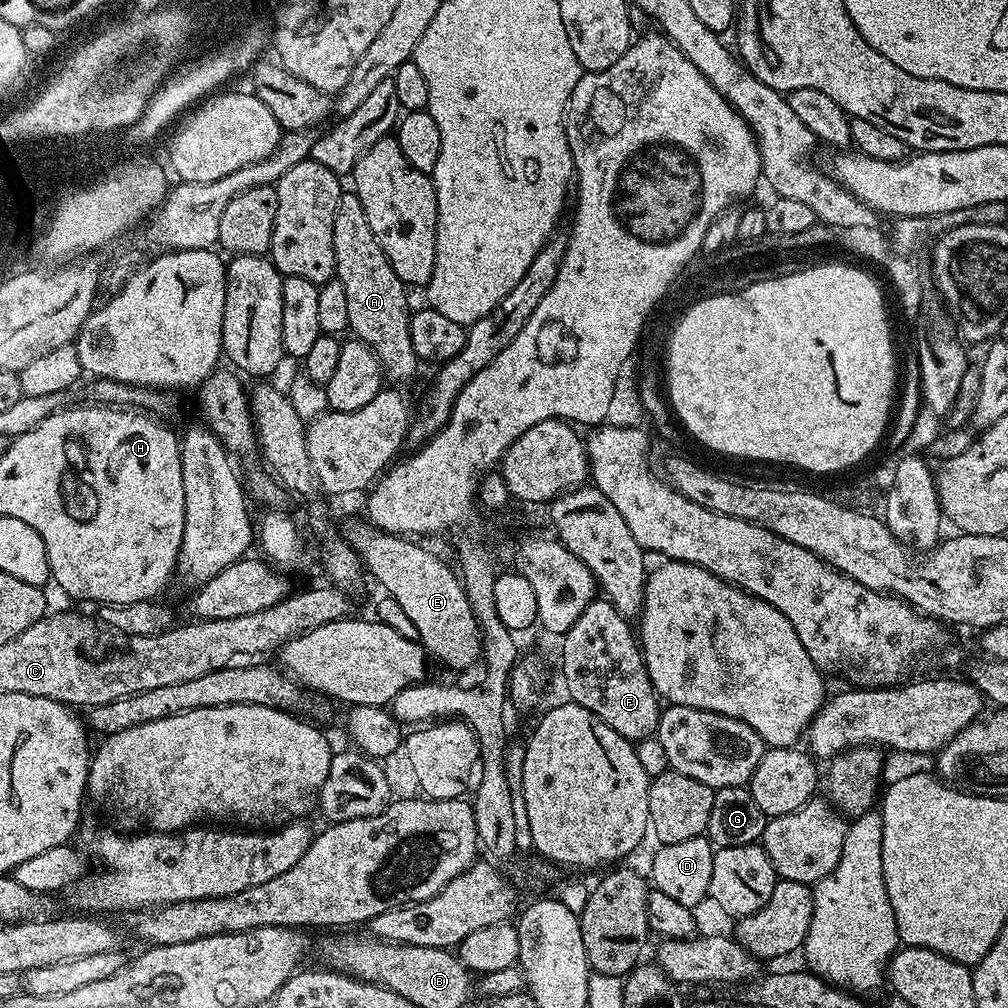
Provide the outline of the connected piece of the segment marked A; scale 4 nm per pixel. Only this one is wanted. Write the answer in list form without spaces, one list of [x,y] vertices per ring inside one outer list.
[[[344,190],[341,191],[340,197],[338,198],[338,208],[334,210],[334,262],[336,263],[336,274],[335,279],[342,282],[344,291],[346,293],[346,303],[348,312],[350,313],[350,322],[348,323],[351,335],[357,340],[361,340],[362,343],[368,344],[374,350],[374,354],[378,358],[380,363],[381,373],[385,377],[388,376],[393,385],[403,385],[403,380],[408,380],[416,372],[418,367],[418,361],[414,354],[414,346],[410,343],[410,322],[412,321],[412,312],[410,307],[408,308],[408,292],[409,289],[403,284],[398,278],[398,274],[394,274],[394,266],[386,258],[386,254],[382,250],[382,246],[378,246],[378,238],[374,238],[374,230],[370,230],[370,222],[366,222],[366,210],[362,210],[362,202],[358,202],[355,191]]]

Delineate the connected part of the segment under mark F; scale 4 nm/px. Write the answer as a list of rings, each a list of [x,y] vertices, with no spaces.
[[[594,598],[589,602],[579,618],[574,622],[574,626],[570,626],[568,632],[563,633],[562,640],[564,645],[560,648],[560,672],[564,675],[564,688],[568,691],[567,699],[573,704],[582,706],[586,710],[590,710],[598,718],[602,718],[602,722],[606,722],[606,726],[610,726],[618,734],[622,734],[626,739],[633,742],[644,740],[646,737],[653,735],[656,727],[660,724],[660,713],[662,711],[662,700],[658,695],[656,688],[652,685],[652,679],[648,673],[648,668],[644,665],[644,654],[640,651],[637,633],[632,628],[629,621],[622,615],[618,614],[618,610],[606,598]]]

